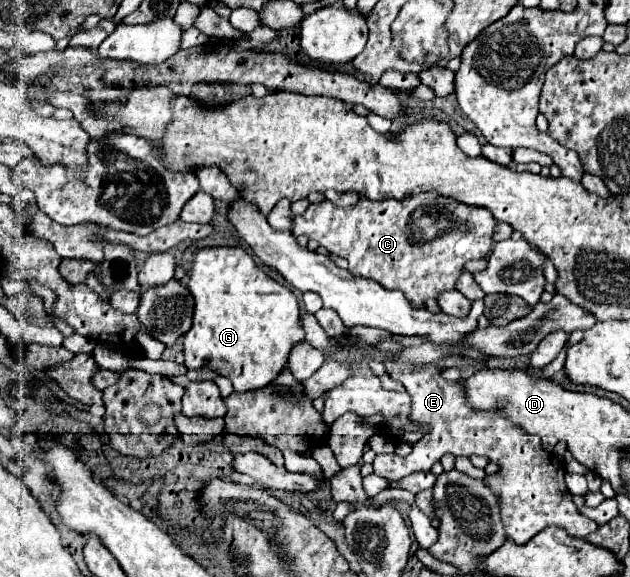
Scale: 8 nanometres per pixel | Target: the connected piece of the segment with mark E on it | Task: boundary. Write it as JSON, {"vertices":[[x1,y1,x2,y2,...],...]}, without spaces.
{"vertices":[[390,365,386,367,388,375,402,383,412,397,410,405,410,421,418,425,418,429,426,431,420,441,412,445,412,453,400,457,396,453,376,455,374,473,384,479,402,479,414,471,430,471,430,467,444,454,451,453,456,457,482,455,498,465,494,475,484,477,486,487,494,493,500,507,500,517,506,529,506,535,516,543,528,543,536,533,554,525,564,529,572,537,586,537,596,531,596,521,584,517,572,501,570,491,566,491,564,483,564,465,542,449,540,437,522,433,520,427,510,423,508,419,474,411,462,393,462,381,448,383,440,377,438,365]]}

